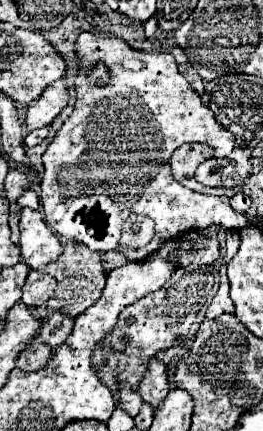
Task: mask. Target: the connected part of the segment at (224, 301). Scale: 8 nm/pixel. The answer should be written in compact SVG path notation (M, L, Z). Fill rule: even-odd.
M221 270L221 282L219 282L219 290L205 314L205 318L217 318L221 314L233 314L233 300L229 298L229 282L225 272Z

